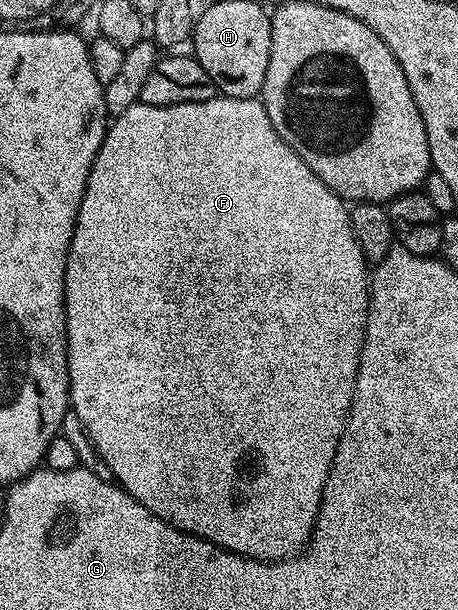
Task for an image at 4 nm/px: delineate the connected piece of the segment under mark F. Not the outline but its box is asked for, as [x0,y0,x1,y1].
[64,95,370,562]

